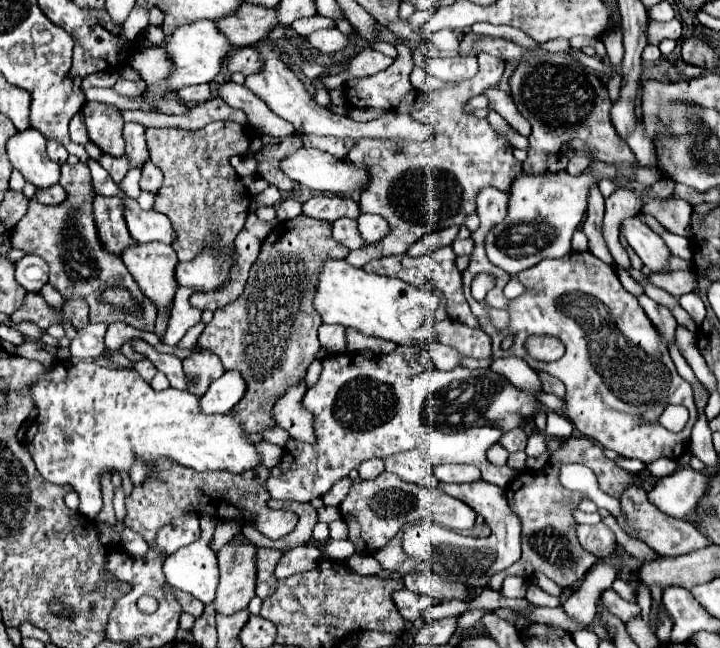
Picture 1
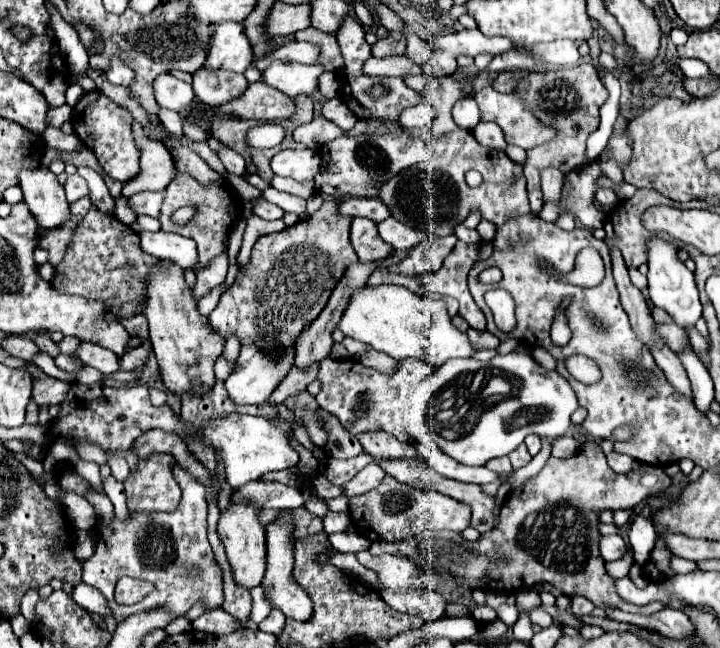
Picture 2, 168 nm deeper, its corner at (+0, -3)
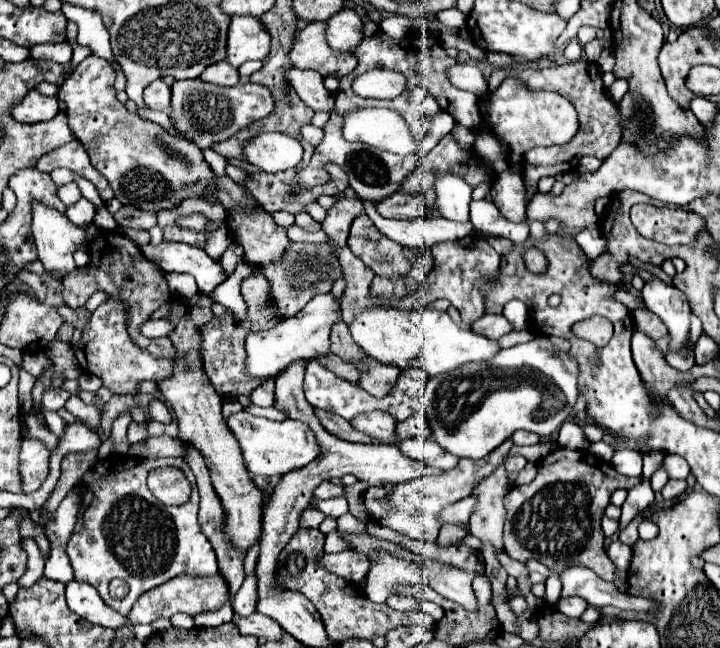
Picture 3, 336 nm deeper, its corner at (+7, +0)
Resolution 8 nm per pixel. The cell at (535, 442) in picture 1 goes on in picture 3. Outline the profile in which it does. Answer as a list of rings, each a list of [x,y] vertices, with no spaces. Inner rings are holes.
[[[517,431],[511,439],[515,445],[537,445],[541,441],[541,437],[531,431]]]

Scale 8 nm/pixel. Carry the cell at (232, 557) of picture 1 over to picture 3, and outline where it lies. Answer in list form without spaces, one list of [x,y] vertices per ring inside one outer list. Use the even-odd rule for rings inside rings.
[[[195,295],[187,305],[173,305],[171,319],[177,327],[169,335],[177,349],[177,359],[175,359],[175,375],[161,381],[161,393],[165,403],[175,411],[177,421],[179,421],[179,439],[187,441],[205,459],[205,465],[211,473],[211,483],[215,491],[219,493],[219,499],[225,509],[225,533],[229,535],[229,541],[243,549],[249,551],[251,545],[259,539],[261,533],[261,493],[255,487],[253,479],[247,473],[247,467],[243,465],[243,455],[239,453],[239,443],[235,437],[231,437],[231,431],[227,423],[221,417],[221,403],[223,399],[215,393],[211,381],[205,375],[203,361],[199,355],[199,345],[201,345],[201,335],[199,329],[203,323],[213,319],[211,311],[213,301],[203,295]],[[183,353],[183,359],[181,359]]]

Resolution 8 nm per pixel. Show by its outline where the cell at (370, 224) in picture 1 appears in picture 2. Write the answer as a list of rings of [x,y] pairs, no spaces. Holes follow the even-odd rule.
[[[388,218],[388,220],[382,220],[378,224],[378,234],[380,238],[390,244],[394,250],[404,250],[404,248],[412,248],[412,246],[418,246],[420,242],[424,240],[430,240],[434,238],[432,234],[428,232],[420,232],[420,230],[414,230],[394,218]]]

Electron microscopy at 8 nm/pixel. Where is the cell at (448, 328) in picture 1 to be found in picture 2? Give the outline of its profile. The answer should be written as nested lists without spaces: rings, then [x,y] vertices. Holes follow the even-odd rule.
[[[470,328],[466,334],[470,338],[470,344],[474,344],[476,350],[496,350],[498,348],[498,342],[500,340],[494,334],[490,334],[488,330],[480,332],[480,330],[472,330]]]

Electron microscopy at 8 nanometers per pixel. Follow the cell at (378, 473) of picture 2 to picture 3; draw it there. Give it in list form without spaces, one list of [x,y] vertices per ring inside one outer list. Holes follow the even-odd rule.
[[[323,481],[323,483],[315,489],[313,499],[331,499],[331,497],[339,497],[339,495],[345,495],[343,489],[345,489],[343,485],[337,485],[337,483],[331,483],[331,481]]]

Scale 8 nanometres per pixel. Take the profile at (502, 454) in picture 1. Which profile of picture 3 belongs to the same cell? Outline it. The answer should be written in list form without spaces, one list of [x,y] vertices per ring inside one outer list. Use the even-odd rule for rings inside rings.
[[[507,439],[503,441],[503,445],[499,445],[497,449],[493,449],[493,453],[489,453],[487,457],[479,459],[479,461],[471,461],[471,459],[459,459],[459,465],[455,469],[443,471],[441,475],[435,477],[421,477],[415,481],[407,481],[407,483],[399,483],[393,487],[369,487],[363,495],[365,507],[371,513],[373,521],[387,525],[411,539],[417,541],[427,541],[427,543],[435,543],[437,535],[439,535],[439,513],[443,507],[471,495],[471,489],[489,473],[493,473],[505,459],[507,451],[511,449],[513,441]]]

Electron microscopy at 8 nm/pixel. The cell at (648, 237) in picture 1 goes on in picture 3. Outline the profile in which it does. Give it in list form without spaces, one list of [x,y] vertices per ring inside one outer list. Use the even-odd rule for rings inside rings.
[[[659,277],[645,283],[641,291],[645,307],[655,313],[671,333],[671,351],[679,351],[689,341],[689,315],[691,307],[683,291],[667,285]]]

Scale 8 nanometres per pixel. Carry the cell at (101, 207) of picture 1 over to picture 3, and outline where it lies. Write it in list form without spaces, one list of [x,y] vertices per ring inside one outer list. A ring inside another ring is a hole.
[[[101,231],[99,237],[91,243],[91,261],[85,273],[75,271],[69,277],[63,279],[63,297],[65,303],[69,307],[79,307],[83,305],[95,291],[103,291],[107,295],[115,295],[121,297],[131,311],[129,317],[129,331],[131,337],[135,339],[135,343],[141,349],[147,349],[149,353],[157,355],[157,357],[165,357],[165,359],[173,359],[175,357],[175,347],[169,339],[147,339],[141,335],[141,323],[151,319],[151,313],[155,309],[159,309],[171,295],[169,285],[165,281],[165,275],[159,267],[155,267],[151,261],[147,261],[141,253],[141,249],[129,241],[123,235],[115,235],[111,231]]]

